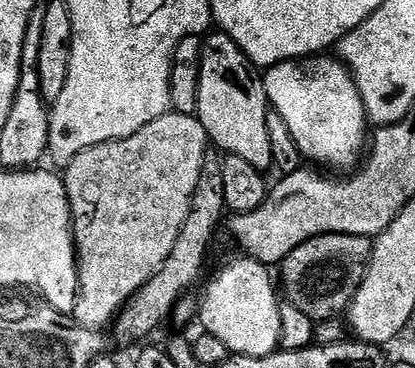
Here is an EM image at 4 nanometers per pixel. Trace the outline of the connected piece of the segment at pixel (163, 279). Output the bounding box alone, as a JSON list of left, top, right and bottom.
[116,159,227,341]

